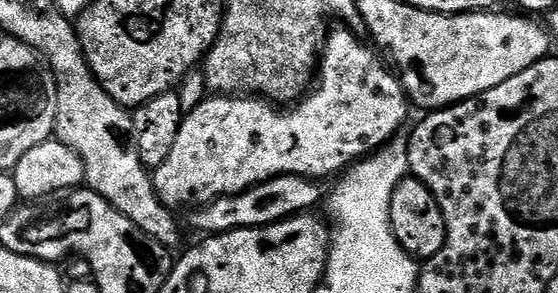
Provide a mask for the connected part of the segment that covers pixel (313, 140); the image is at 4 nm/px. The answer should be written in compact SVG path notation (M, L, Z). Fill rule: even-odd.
M345 25L338 27L341 27L338 31L330 30L325 40L325 45L319 60L319 78L312 88L314 91L311 92L302 103L294 102L292 104L294 107L291 108L290 111L280 111L280 109L277 108L280 106L274 105L265 97L238 97L228 93L217 93L212 97L206 97L193 112L186 114L184 118L182 118L179 137L175 137L175 145L171 149L169 156L167 156L167 161L163 161L163 165L159 165L152 172L153 188L157 190L157 196L161 198L161 202L164 203L166 207L170 209L177 209L176 207L189 209L194 205L204 205L212 201L212 199L217 199L220 195L238 195L240 191L245 191L249 187L254 187L263 181L274 179L280 175L306 175L309 179L321 181L324 180L324 175L331 175L335 171L337 171L336 173L344 172L350 165L386 146L386 144L396 136L393 134L404 125L405 118L409 115L409 107L411 108L411 100L409 96L406 95L405 88L401 86L400 78L398 78L390 68L389 72L388 69L377 60L376 53L378 54L378 52L374 50L368 42L365 44L363 40L357 39L358 32L356 30L350 29Z

